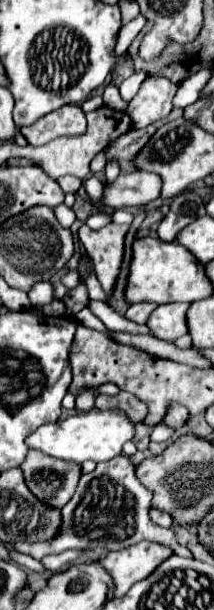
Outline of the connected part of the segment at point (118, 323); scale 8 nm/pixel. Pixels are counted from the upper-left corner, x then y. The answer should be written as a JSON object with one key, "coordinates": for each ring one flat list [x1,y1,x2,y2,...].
{"coordinates":[[88,300,88,306,86,306,86,308,90,308,92,314,98,316,108,330,122,330,122,332,132,332,132,334,150,334,150,330,148,330,146,326,138,326,138,324,126,320,124,316,116,314,116,312,114,312,106,302,102,302,102,300]]}

